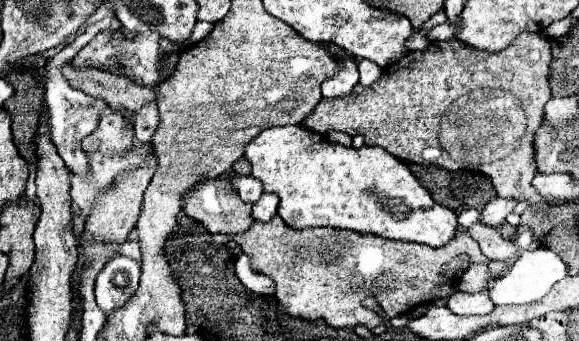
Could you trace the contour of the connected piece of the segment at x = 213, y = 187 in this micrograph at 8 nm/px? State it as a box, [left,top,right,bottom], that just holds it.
[183,170,255,234]

